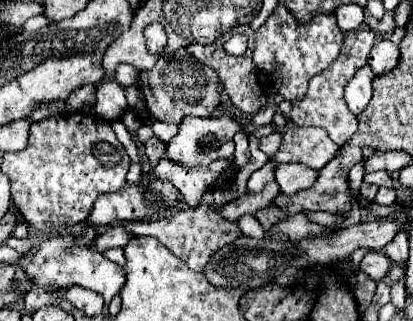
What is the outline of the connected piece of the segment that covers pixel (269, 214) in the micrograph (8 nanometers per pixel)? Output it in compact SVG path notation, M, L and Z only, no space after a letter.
M268 206L268 208L264 208L264 210L258 210L258 214L256 214L256 218L260 220L260 224L264 226L264 230L268 230L274 222L278 222L278 220L282 220L282 218L286 218L286 214L284 212L280 212L276 206Z

